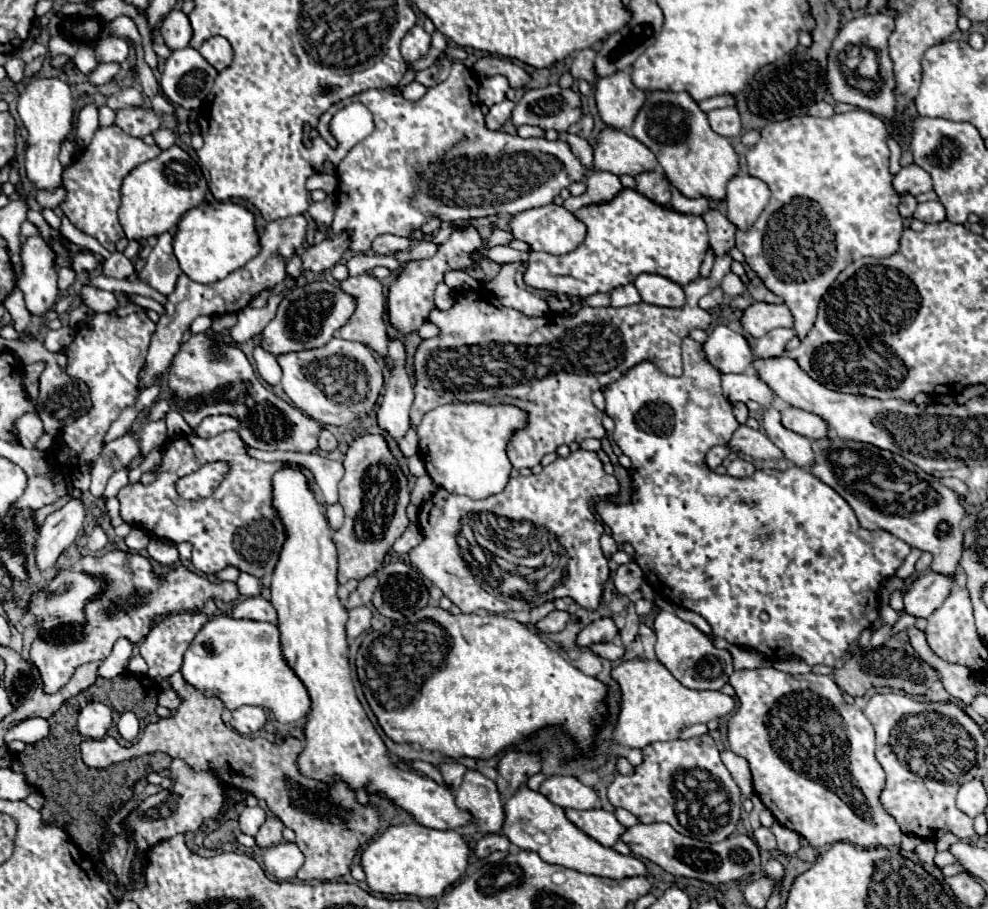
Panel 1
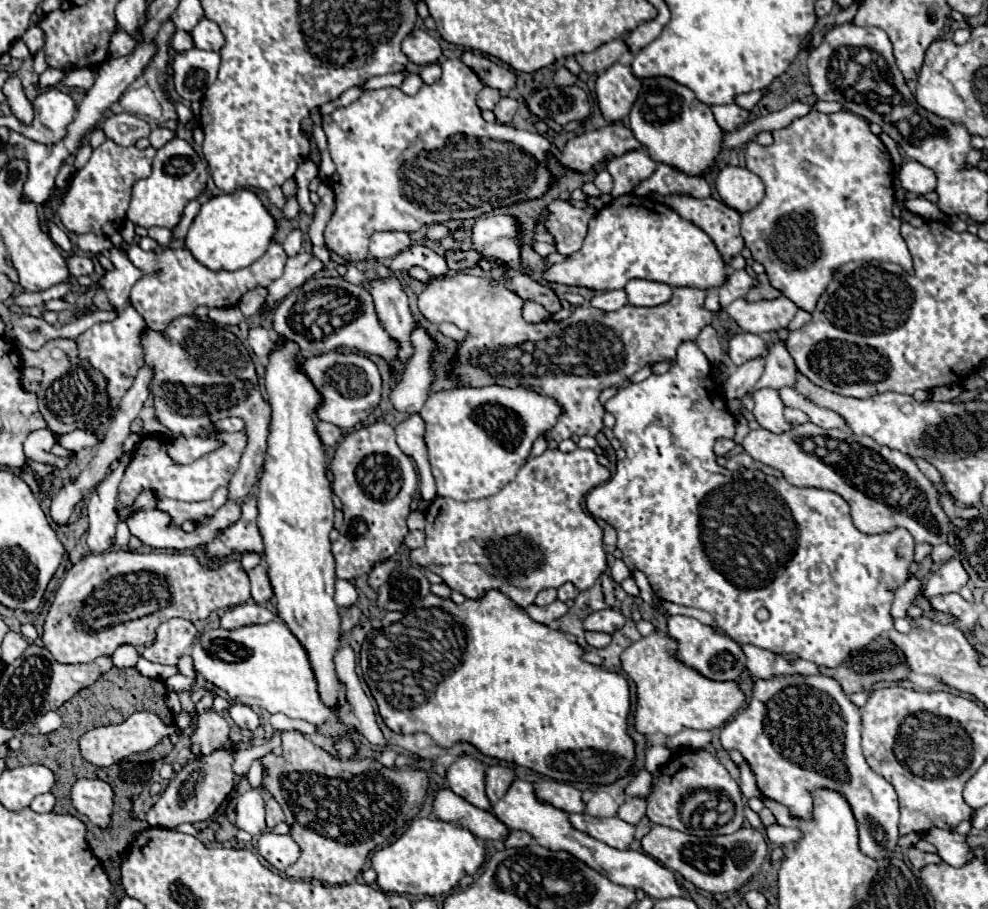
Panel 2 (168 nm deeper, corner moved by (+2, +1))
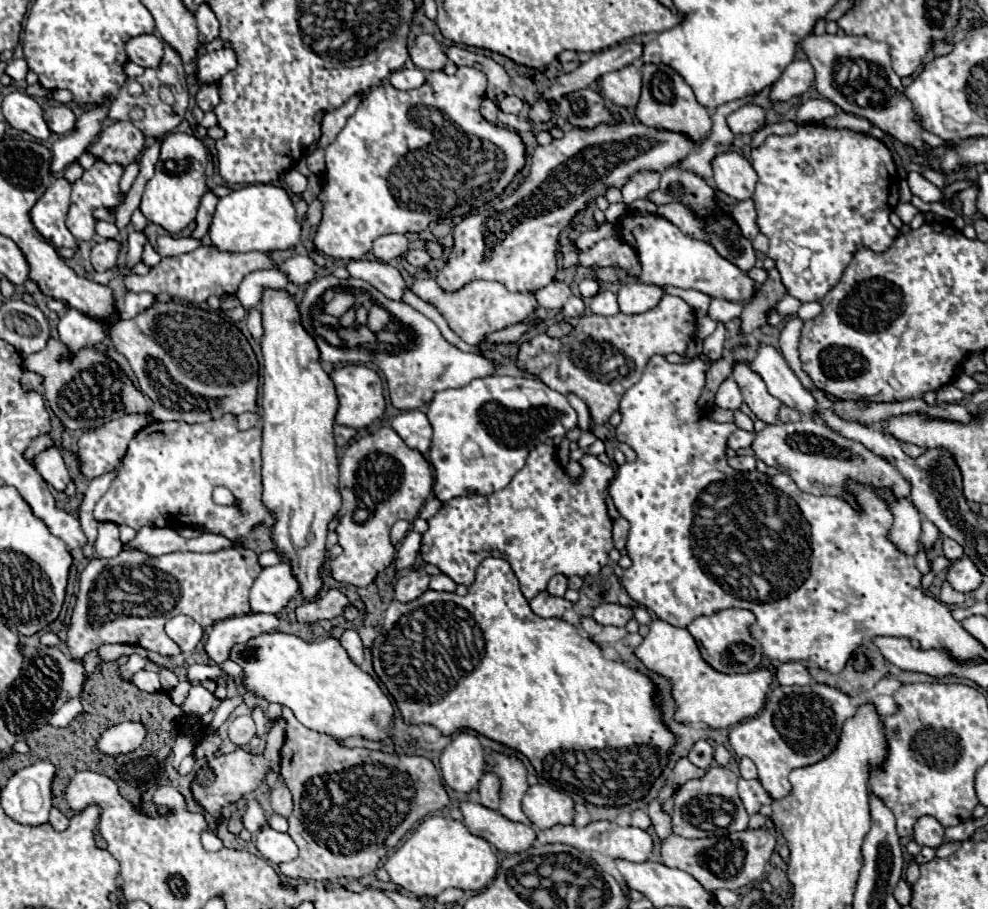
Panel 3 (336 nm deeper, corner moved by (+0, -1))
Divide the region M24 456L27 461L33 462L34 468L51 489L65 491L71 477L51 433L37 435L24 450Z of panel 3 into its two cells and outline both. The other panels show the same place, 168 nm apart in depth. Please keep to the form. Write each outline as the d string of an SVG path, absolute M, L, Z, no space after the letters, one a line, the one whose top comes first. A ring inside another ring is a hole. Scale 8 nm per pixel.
M51 433L37 435L37 437L30 442L27 449L24 450L25 459L27 459L27 461L34 462L37 455L42 453L42 451L46 451L46 448L50 448L52 446L55 446L55 442L52 439Z
M52 446L37 455L33 462L34 468L42 475L48 486L59 492L65 491L71 479L62 456L61 449Z

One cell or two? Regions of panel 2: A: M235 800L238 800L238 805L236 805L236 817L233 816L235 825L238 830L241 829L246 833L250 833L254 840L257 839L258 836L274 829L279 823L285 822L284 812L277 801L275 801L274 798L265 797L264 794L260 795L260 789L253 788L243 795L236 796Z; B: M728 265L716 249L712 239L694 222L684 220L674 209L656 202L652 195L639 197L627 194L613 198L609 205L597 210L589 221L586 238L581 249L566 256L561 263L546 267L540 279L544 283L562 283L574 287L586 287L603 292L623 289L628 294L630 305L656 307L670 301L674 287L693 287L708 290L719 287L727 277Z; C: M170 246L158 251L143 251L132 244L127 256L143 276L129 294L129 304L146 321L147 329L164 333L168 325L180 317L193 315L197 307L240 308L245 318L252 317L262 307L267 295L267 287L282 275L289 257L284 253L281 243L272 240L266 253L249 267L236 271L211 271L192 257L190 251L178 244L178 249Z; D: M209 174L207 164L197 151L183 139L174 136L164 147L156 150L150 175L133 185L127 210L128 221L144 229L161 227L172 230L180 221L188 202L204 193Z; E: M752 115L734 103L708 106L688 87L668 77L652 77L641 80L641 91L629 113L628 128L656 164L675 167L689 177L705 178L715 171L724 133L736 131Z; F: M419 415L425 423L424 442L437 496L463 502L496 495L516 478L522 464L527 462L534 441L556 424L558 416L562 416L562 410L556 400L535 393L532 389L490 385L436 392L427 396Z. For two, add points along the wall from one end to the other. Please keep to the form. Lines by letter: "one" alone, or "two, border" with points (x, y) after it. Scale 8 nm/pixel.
A: two, border (266, 797), (264, 800), (264, 821), (269, 830)
B: two, border (622, 287), (632, 278), (637, 277), (664, 282), (672, 288)
C: two, border (266, 288), (264, 286), (252, 288), (239, 300), (237, 305)
D: one
E: two, border (711, 106), (710, 110), (713, 119), (724, 132)
F: one

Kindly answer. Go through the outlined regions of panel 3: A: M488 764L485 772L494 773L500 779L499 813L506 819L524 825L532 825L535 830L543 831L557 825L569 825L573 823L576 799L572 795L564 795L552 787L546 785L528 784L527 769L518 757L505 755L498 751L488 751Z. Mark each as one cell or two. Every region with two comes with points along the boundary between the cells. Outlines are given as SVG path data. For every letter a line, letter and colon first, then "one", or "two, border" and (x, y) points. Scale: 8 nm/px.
A: two, border (529, 786), (521, 798), (520, 807), (523, 814), (532, 824)

